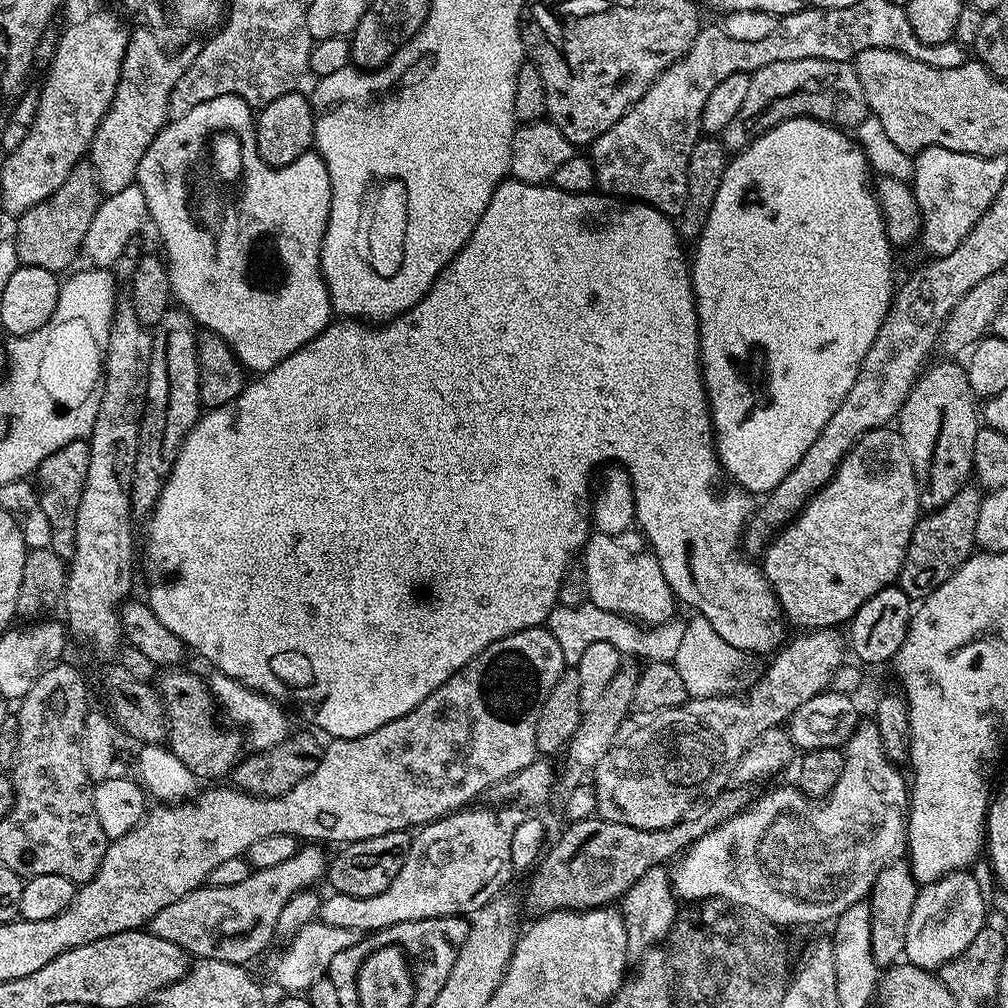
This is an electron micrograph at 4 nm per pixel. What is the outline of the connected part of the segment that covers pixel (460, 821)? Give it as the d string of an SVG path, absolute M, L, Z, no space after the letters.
M468 806L459 812L435 820L433 824L425 824L412 836L410 854L406 854L406 862L402 862L402 870L394 877L394 882L382 890L382 894L374 894L370 898L354 898L341 892L328 894L321 899L318 920L328 926L339 929L354 930L361 934L380 932L402 922L425 920L426 918L442 918L443 916L471 917L482 906L489 904L494 897L501 895L514 875L510 862L510 841L514 838L514 830L526 819L526 812L520 806Z

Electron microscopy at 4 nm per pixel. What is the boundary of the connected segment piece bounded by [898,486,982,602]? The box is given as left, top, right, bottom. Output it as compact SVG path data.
M965 486L958 494L954 494L954 498L950 498L950 502L946 502L946 506L931 509L917 520L910 534L906 558L902 562L902 570L898 577L898 587L912 602L919 602L934 594L934 590L938 590L938 586L942 586L942 582L946 582L946 578L950 578L950 574L954 574L954 570L958 570L958 566L962 566L969 556L973 555L976 548L976 523L981 499L982 492L979 487Z

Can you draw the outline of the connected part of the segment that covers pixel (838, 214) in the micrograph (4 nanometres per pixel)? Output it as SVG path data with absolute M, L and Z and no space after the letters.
M809 116L787 120L762 133L753 144L747 144L729 159L714 206L710 206L710 218L706 218L702 234L694 241L696 257L690 260L692 293L696 296L696 313L700 319L700 370L704 373L704 388L708 392L708 409L712 411L716 457L720 460L723 475L727 479L729 476L735 487L749 494L773 492L778 482L782 482L782 478L802 462L802 454L806 454L814 438L822 434L822 426L826 426L834 410L842 406L842 398L850 394L850 386L854 386L854 378L858 378L866 350L874 346L874 338L878 338L878 330L892 304L894 246L888 240L884 215L876 200L873 181L868 181L868 174L868 160L847 131L823 124L821 120L812 120Z

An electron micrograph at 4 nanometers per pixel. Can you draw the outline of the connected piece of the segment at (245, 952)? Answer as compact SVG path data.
M320 846L297 847L294 858L286 858L270 870L255 869L238 886L214 888L201 886L190 894L170 902L163 910L154 914L150 931L174 946L182 946L189 957L202 960L225 960L231 964L247 965L277 935L278 914L282 906L294 898L294 894L309 891L316 883L325 879L329 857Z

